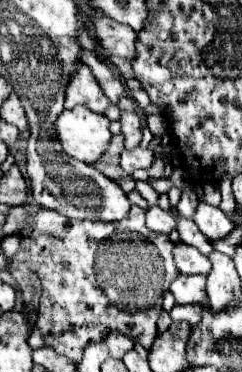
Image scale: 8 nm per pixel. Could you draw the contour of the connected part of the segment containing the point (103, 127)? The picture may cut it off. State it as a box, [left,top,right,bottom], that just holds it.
[55,105,111,163]

